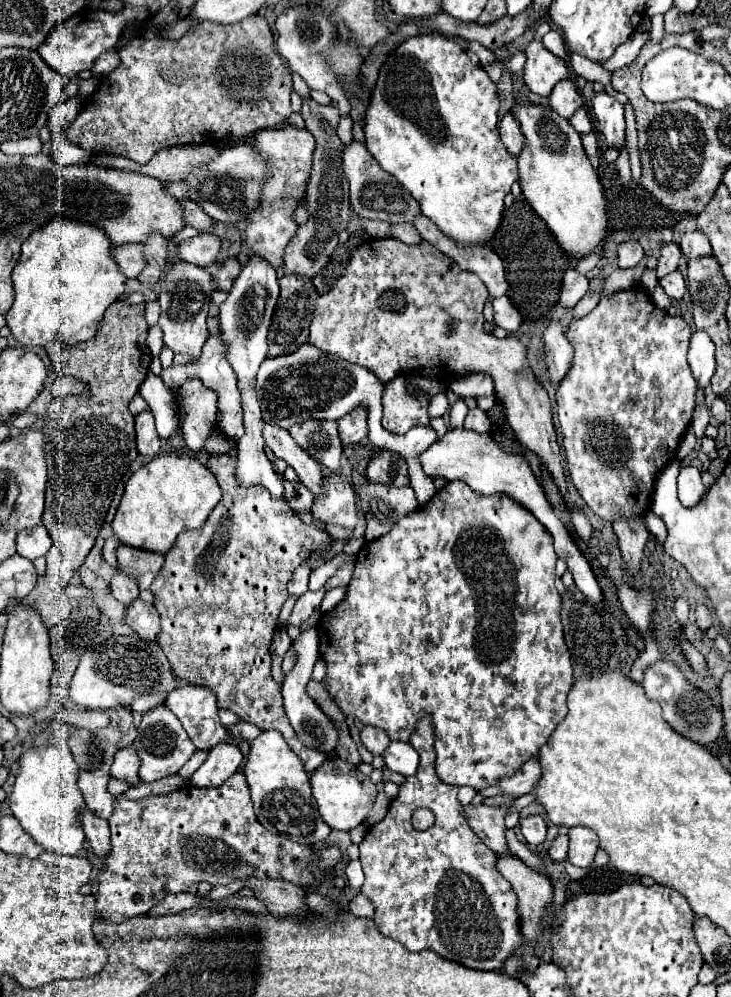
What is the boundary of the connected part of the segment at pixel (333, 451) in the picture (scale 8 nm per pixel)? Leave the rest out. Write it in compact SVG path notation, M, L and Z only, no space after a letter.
M306 420L300 424L294 424L288 430L294 438L294 442L306 452L316 458L322 466L336 472L340 468L340 456L342 456L342 444L338 438L338 424L336 422L324 422L324 420Z

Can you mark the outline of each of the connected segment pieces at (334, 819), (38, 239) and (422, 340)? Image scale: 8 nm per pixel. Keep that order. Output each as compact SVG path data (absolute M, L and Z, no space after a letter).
M326 758L324 764L312 774L310 784L312 784L312 794L318 802L320 816L334 830L350 832L352 828L360 826L366 820L366 814L370 812L376 800L376 786L370 782L370 778L342 758Z
M56 218L24 244L12 272L16 300L6 312L12 336L28 346L46 346L60 336L64 344L90 340L104 310L124 294L126 278L110 258L110 240L90 224Z
M394 238L370 240L354 250L346 272L336 280L336 284L326 294L318 296L314 318L310 322L308 344L324 350L330 356L372 370L380 382L390 382L392 378L402 374L416 374L424 378L442 376L444 382L450 382L464 374L490 374L496 386L496 398L504 404L506 420L516 438L528 450L540 456L540 460L554 476L560 492L564 492L566 476L562 472L562 458L552 424L552 406L548 392L536 380L526 358L526 346L518 338L508 336L500 340L494 334L484 332L482 310L486 298L488 292L476 274L460 270L448 256L440 254L428 242L410 246Z

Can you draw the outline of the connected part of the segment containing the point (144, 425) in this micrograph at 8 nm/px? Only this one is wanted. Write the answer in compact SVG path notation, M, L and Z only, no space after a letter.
M142 412L136 416L136 444L142 456L154 458L160 448L160 436L154 426L152 412Z

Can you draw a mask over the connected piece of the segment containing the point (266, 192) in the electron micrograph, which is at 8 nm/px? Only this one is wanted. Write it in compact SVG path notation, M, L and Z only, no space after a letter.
M294 126L284 128L266 128L254 134L254 150L264 158L268 166L268 174L262 186L260 204L248 214L248 224L244 228L244 246L262 260L270 262L274 268L282 266L282 254L286 244L296 234L298 224L294 220L294 210L306 198L308 176L312 170L312 154L314 154L314 136L304 128L298 130Z

